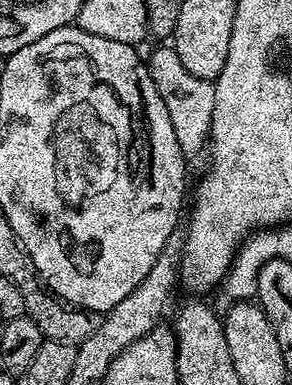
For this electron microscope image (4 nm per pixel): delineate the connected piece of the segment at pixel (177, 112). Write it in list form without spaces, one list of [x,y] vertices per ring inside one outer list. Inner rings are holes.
[[[172,46],[158,48],[146,60],[146,69],[156,82],[156,90],[160,90],[160,98],[164,98],[164,107],[168,110],[168,118],[172,118],[172,130],[176,130],[176,142],[180,142],[180,150],[187,158],[203,155],[210,138],[212,126],[212,110],[216,106],[216,90],[213,83],[204,78],[195,78],[180,63],[180,54]]]

